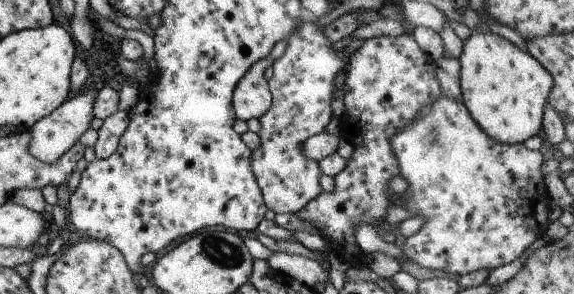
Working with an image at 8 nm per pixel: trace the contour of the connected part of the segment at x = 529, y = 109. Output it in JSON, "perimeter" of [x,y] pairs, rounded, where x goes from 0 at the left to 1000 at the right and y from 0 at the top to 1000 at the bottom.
{"perimeter":[[[840,92],[807,139],[800,211],[807,347],[843,452],[883,493],[909,486],[925,463],[943,459],[946,388],[963,296],[963,265],[920,170],[911,173],[897,143]]]}

